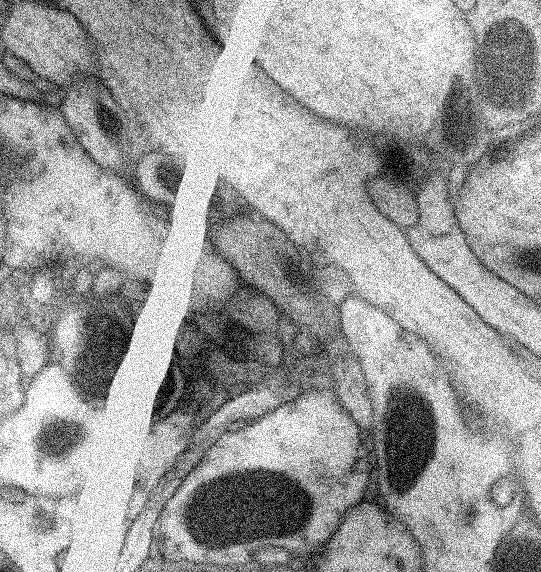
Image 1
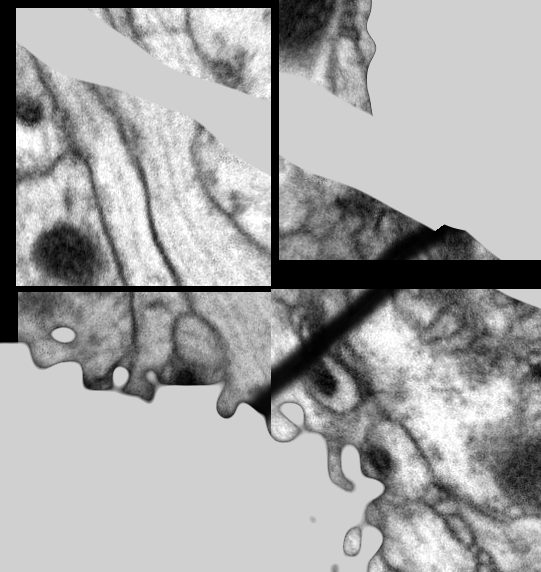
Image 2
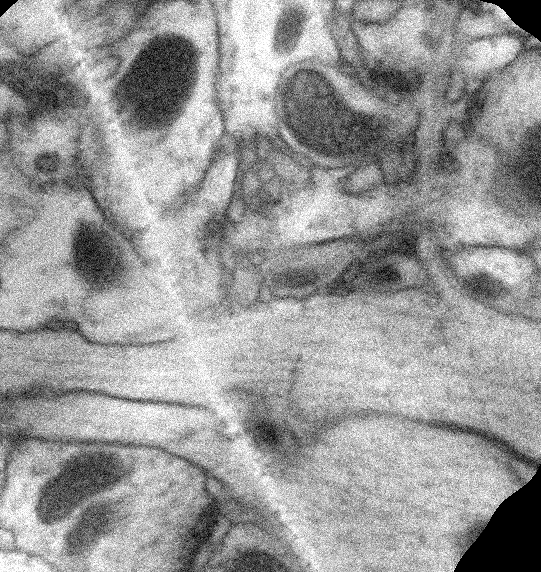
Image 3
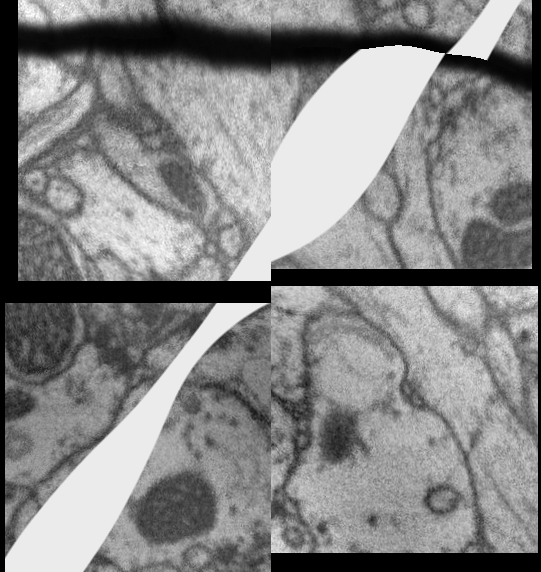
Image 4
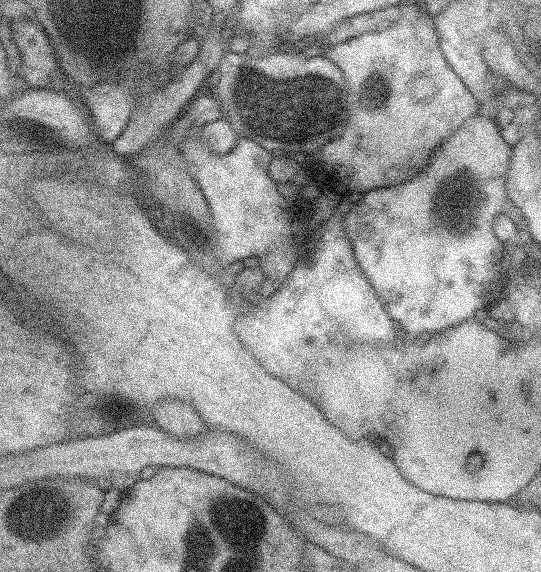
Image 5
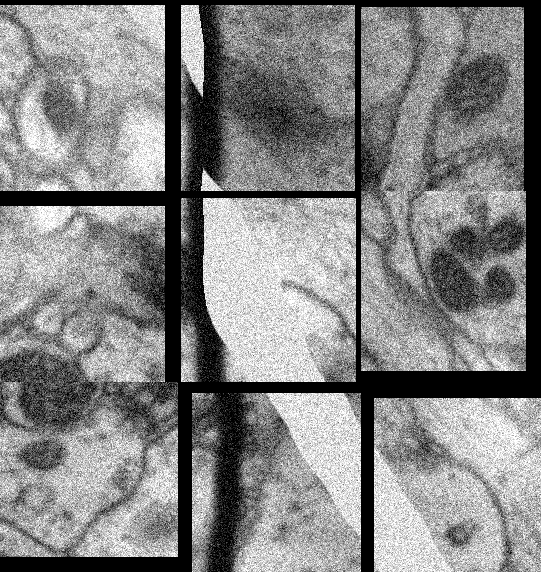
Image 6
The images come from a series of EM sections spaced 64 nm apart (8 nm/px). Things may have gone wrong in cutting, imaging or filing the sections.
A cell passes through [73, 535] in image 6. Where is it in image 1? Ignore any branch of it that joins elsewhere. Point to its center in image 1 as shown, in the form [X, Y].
[60, 443]

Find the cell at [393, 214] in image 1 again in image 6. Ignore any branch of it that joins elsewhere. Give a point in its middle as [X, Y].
[375, 215]

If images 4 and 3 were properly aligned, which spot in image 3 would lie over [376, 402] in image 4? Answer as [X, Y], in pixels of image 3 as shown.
[89, 298]

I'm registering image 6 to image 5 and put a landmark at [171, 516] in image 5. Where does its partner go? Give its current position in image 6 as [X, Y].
[448, 214]

